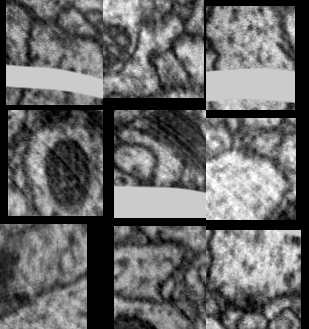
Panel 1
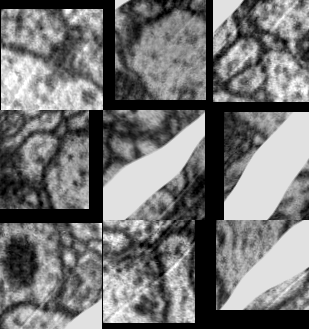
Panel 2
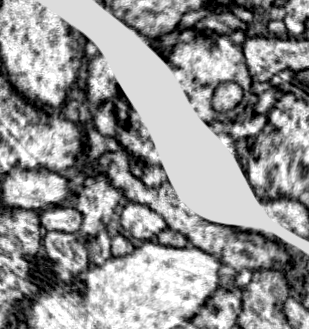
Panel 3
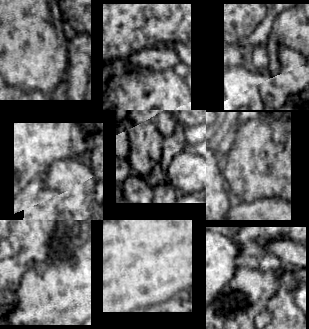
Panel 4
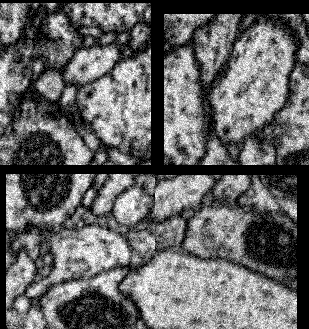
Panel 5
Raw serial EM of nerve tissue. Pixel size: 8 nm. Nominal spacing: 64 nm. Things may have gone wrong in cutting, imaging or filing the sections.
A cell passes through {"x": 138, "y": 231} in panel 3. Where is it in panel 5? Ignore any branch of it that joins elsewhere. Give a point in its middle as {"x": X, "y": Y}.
{"x": 131, "y": 207}

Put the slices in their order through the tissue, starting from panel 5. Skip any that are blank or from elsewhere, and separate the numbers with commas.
5, 1, 2, 4, 3

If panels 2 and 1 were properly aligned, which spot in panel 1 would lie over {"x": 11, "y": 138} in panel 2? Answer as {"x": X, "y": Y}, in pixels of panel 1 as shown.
{"x": 169, "y": 149}

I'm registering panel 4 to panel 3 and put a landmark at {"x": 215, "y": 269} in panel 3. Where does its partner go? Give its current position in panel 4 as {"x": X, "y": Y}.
{"x": 238, "y": 256}

